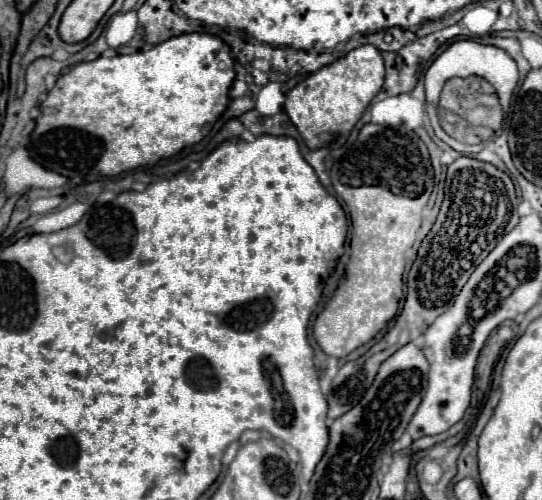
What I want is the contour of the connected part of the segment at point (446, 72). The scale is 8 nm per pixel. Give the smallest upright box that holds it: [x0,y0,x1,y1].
[424,39,518,155]

